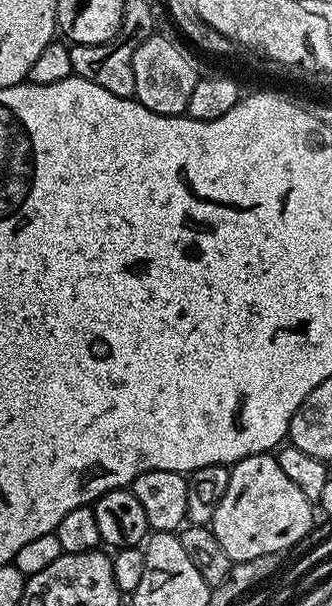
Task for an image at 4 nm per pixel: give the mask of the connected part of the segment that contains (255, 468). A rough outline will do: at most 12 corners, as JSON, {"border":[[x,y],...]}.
{"border":[[263,452],[231,465],[210,527],[229,561],[307,538],[308,500]]}

